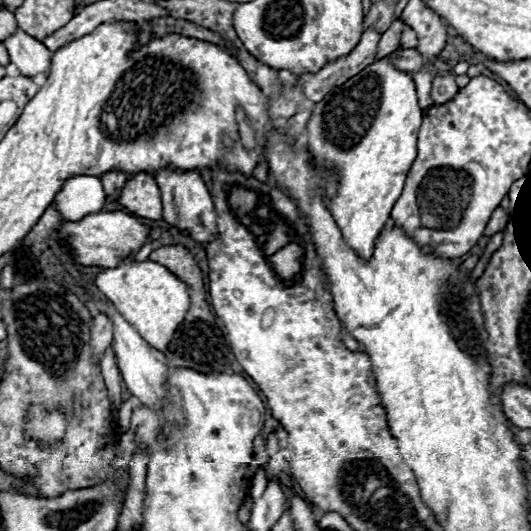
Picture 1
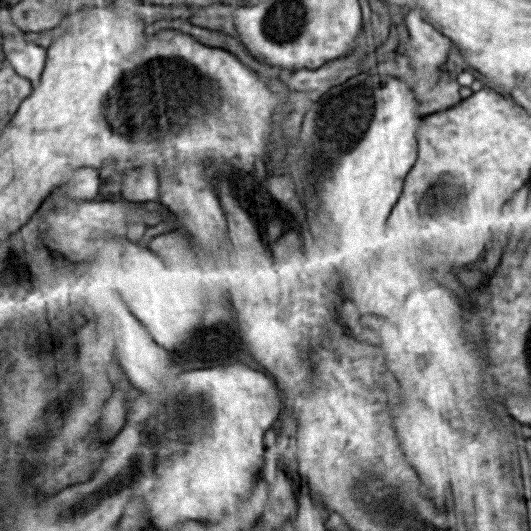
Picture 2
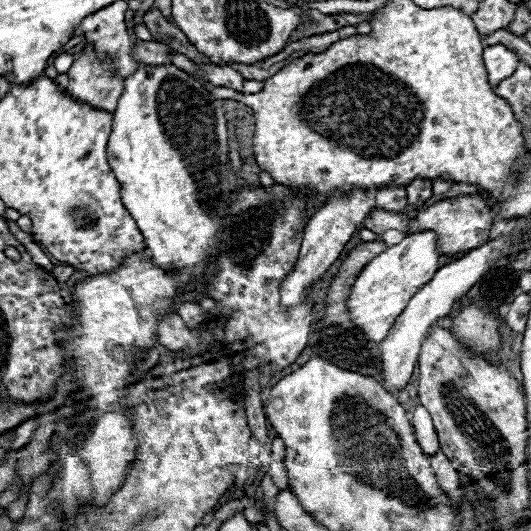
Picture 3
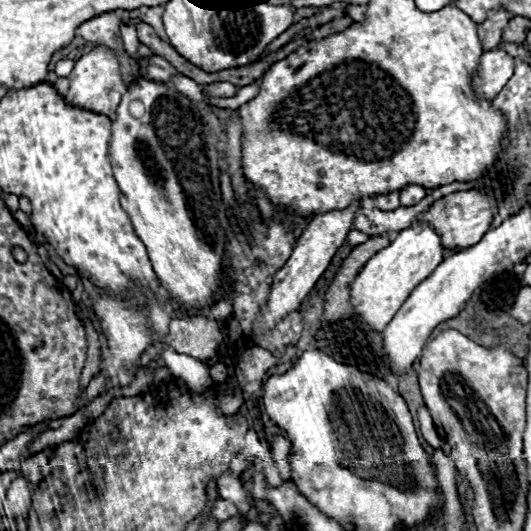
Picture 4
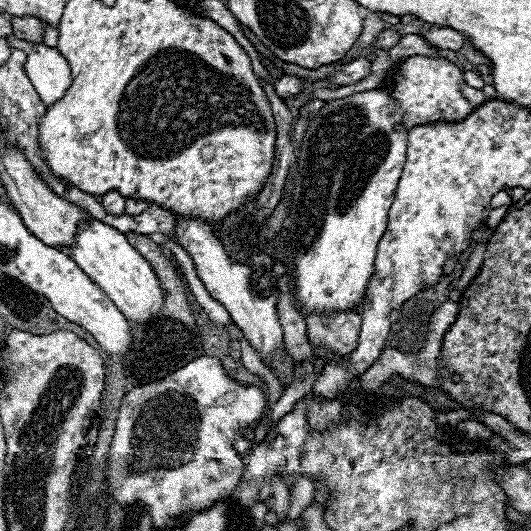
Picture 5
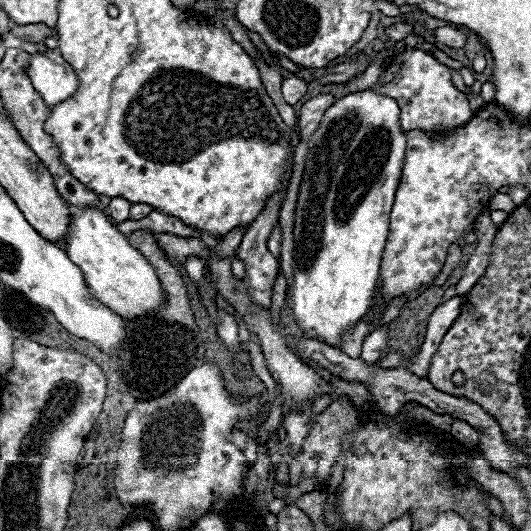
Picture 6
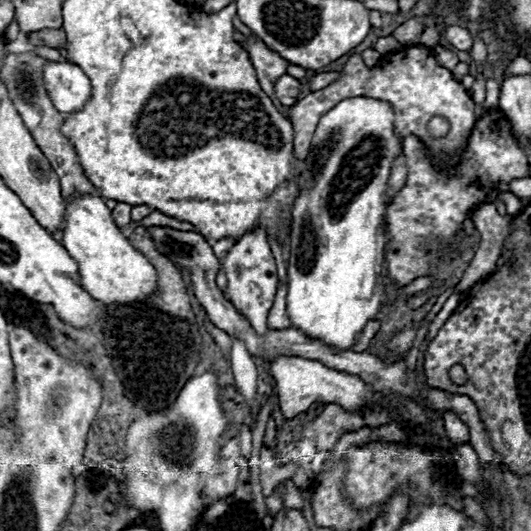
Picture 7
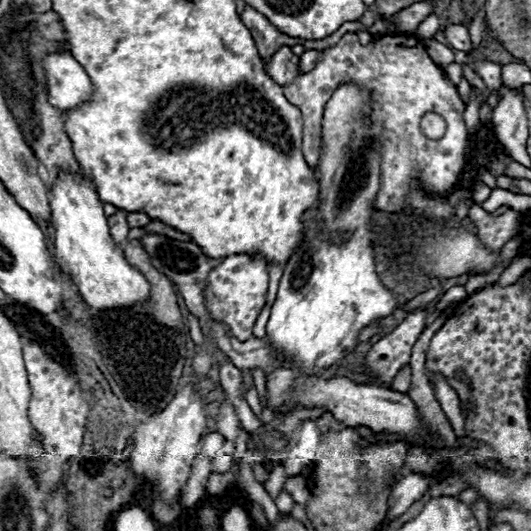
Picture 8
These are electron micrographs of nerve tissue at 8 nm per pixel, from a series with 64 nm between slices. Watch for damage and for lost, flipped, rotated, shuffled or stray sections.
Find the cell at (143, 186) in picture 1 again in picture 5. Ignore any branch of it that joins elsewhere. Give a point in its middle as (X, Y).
(133, 208)

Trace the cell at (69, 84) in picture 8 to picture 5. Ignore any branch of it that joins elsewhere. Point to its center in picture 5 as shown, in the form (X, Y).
(49, 69)

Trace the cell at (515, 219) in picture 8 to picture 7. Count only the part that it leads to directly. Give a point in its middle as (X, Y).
(495, 229)

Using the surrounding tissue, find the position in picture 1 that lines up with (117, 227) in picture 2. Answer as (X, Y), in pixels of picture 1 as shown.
(120, 238)

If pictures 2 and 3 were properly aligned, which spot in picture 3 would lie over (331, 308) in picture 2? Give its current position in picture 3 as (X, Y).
(212, 311)

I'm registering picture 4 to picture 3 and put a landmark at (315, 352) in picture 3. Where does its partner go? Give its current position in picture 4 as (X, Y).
(310, 346)

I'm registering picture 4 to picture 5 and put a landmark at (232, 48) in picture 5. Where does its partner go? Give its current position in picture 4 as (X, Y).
(289, 61)

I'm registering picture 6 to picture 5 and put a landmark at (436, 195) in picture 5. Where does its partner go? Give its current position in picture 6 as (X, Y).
(438, 198)

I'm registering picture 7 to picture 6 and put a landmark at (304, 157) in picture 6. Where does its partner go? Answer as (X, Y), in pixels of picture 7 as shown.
(298, 156)

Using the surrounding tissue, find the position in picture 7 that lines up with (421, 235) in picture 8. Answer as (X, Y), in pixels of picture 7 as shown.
(424, 232)

